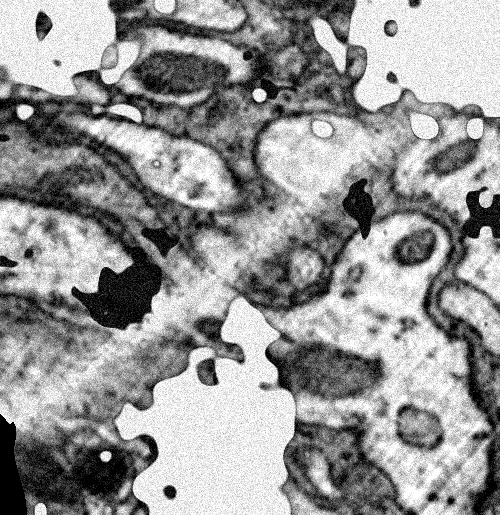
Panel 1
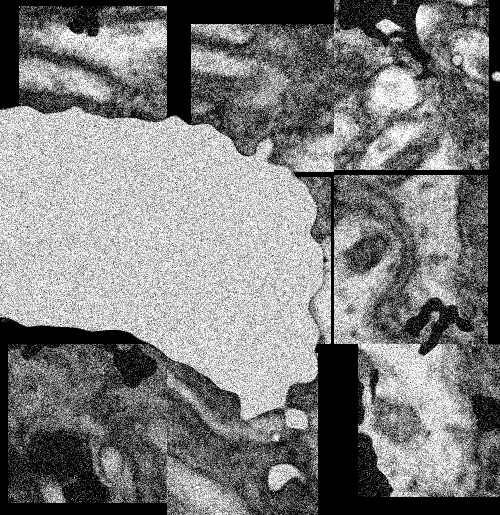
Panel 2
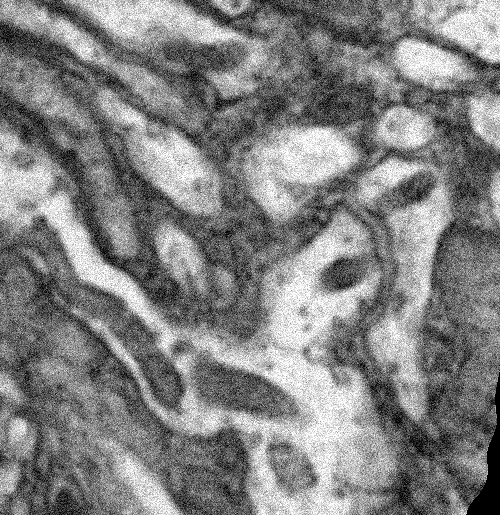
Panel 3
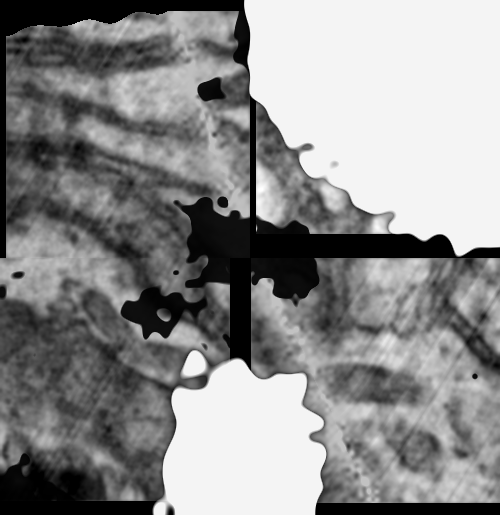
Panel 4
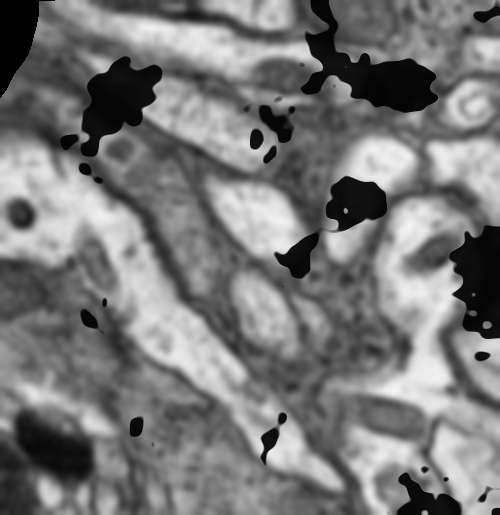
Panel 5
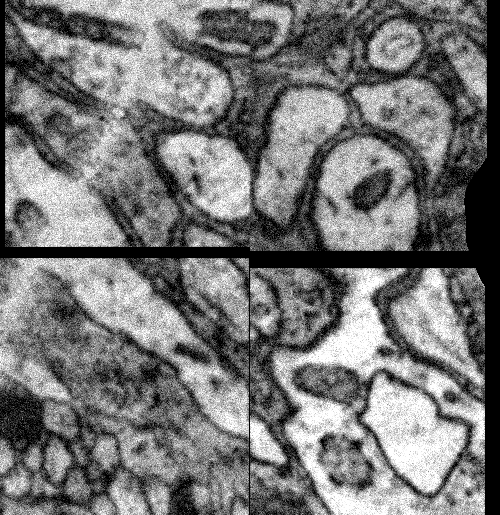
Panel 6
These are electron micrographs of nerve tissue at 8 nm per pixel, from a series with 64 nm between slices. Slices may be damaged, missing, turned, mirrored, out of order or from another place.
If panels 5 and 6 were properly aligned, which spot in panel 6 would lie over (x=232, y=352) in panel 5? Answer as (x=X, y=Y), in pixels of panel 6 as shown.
(x=177, y=312)

